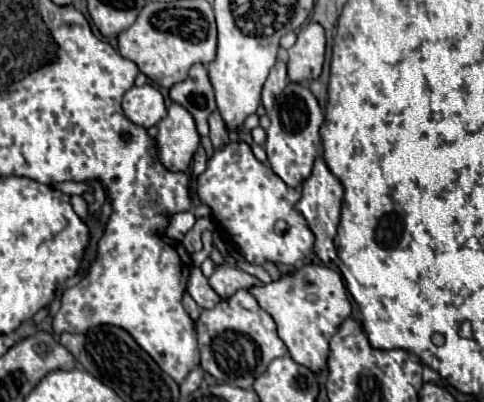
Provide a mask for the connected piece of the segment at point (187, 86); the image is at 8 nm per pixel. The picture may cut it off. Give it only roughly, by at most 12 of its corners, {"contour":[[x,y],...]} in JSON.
{"contour":[[205,65],[169,89],[169,99],[193,115],[201,137],[215,105]]}

